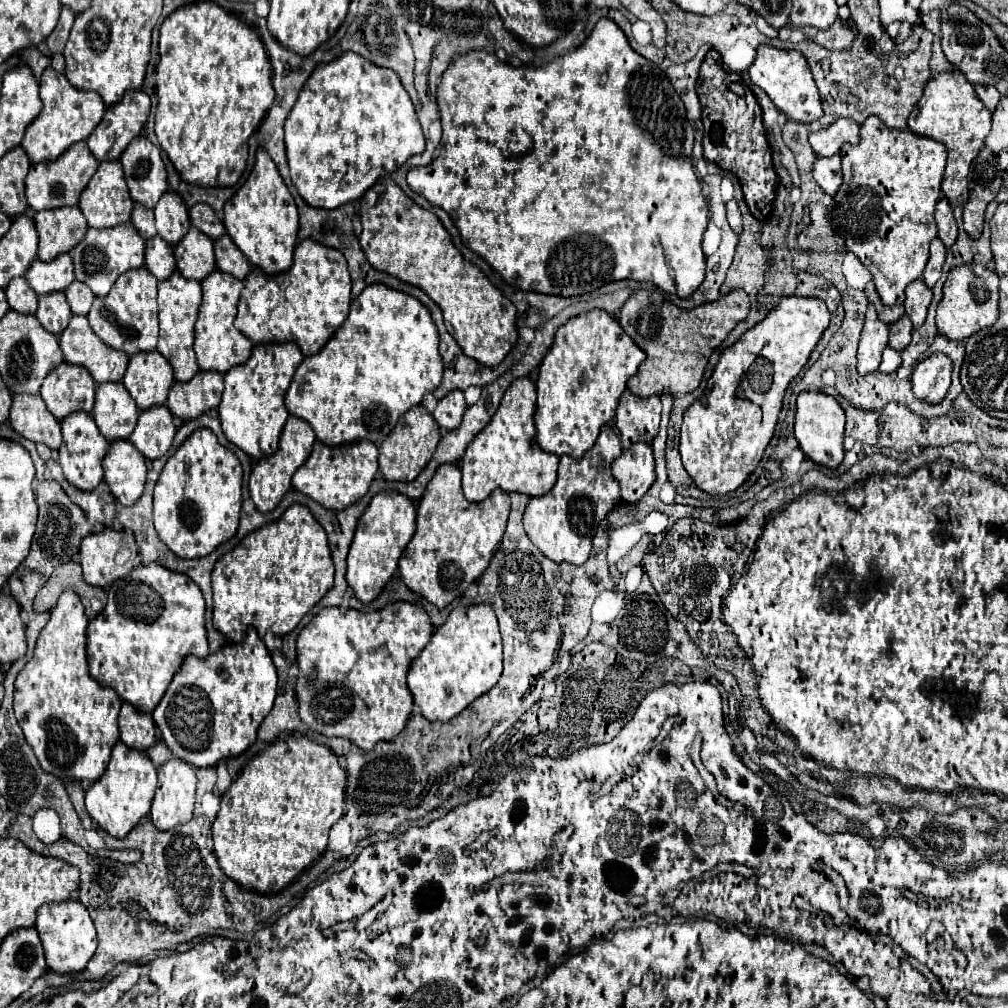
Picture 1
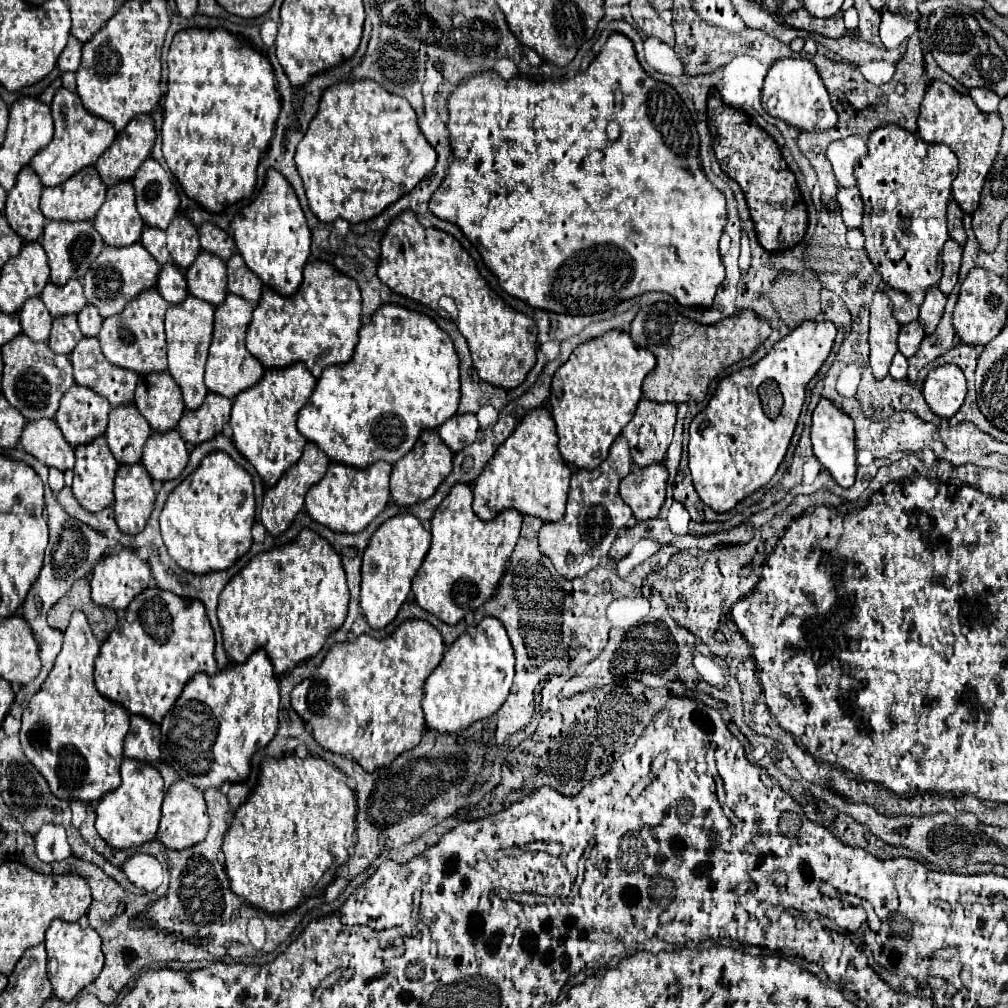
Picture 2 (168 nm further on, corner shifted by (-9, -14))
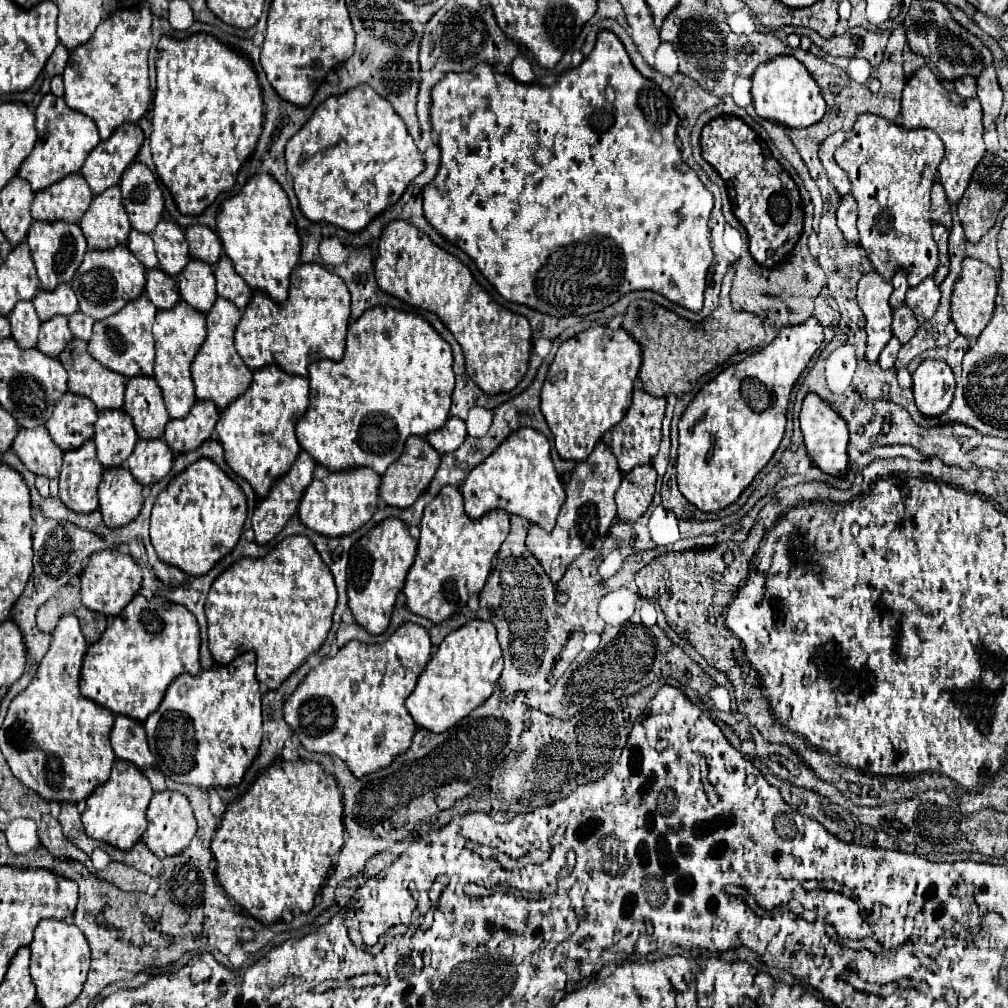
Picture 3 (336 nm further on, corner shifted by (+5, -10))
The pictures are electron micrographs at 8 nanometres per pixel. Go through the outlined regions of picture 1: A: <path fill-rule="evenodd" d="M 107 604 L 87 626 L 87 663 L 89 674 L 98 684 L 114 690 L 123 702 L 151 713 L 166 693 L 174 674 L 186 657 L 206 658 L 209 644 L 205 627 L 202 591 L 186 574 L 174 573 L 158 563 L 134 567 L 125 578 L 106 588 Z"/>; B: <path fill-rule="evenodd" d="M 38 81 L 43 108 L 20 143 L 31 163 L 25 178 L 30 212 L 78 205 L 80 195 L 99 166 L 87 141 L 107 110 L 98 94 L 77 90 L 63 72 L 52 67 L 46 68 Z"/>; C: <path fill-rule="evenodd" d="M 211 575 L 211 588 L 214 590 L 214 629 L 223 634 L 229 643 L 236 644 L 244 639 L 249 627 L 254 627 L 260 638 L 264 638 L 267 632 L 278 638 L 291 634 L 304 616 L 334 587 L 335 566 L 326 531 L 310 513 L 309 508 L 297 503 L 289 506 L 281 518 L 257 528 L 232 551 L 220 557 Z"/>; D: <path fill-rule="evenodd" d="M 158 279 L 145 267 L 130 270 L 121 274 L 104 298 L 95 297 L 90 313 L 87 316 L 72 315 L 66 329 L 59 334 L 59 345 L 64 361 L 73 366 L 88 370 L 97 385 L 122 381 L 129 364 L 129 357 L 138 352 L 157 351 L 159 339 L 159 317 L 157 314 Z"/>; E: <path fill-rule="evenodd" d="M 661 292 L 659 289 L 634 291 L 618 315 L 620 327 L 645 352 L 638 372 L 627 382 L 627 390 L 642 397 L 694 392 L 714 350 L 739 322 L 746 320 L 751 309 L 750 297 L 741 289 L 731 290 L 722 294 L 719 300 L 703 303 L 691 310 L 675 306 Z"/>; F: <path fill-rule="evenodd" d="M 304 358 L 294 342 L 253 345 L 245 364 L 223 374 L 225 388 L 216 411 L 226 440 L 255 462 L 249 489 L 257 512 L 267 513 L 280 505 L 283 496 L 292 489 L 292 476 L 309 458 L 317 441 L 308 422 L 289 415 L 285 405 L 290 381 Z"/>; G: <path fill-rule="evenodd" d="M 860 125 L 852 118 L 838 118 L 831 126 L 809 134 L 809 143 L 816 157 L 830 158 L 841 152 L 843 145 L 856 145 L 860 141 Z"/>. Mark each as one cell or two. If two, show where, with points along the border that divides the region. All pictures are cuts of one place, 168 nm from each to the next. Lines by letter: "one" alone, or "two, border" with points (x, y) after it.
A: one
B: two, border (86, 141), (77, 141), (54, 159), (46, 159), (31, 164)
C: one
D: two, border (87, 316), (89, 326), (93, 332), (104, 343), (120, 350), (128, 357)
E: one
F: two, border (289, 415), (279, 437), (277, 449), (255, 462)
G: one

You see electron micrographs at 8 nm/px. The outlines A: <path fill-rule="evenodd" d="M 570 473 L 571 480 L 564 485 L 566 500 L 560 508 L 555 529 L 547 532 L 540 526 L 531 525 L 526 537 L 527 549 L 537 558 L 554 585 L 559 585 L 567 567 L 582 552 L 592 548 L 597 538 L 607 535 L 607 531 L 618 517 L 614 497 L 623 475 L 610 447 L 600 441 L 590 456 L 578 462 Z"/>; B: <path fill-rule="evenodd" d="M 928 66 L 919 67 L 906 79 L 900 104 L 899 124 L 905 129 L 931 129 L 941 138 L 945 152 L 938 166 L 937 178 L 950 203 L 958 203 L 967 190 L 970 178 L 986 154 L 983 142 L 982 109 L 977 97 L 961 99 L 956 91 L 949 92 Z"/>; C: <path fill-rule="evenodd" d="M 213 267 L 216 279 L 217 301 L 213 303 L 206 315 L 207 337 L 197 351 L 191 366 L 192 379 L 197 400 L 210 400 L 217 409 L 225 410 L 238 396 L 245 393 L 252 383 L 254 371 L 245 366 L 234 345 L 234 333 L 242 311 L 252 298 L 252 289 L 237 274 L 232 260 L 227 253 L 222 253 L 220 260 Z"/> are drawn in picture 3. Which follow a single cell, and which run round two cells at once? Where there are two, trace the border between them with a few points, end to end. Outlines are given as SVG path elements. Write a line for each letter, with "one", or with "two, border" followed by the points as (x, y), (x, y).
A: one
B: one
C: two, border (218, 297), (225, 297), (241, 311)

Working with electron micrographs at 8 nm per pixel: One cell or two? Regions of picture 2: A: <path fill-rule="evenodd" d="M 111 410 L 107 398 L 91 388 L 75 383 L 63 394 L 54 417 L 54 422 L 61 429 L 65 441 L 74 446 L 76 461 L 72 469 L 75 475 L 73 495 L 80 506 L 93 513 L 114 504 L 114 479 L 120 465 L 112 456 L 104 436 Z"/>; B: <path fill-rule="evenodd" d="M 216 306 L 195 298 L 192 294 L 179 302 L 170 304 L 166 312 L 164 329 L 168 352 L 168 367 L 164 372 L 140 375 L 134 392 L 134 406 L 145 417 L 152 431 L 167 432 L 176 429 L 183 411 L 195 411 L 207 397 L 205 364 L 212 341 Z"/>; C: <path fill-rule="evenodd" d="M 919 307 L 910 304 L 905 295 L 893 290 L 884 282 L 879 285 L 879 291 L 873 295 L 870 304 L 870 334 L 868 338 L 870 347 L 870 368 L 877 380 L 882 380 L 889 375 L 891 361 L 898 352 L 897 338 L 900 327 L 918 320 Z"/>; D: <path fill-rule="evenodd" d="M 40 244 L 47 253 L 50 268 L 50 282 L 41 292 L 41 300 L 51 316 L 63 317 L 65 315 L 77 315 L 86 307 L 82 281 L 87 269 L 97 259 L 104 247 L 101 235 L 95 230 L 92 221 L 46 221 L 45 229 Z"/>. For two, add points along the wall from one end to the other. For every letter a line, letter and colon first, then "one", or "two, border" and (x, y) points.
A: two, border (103, 435), (99, 435), (87, 443), (80, 443), (74, 447)
B: two, border (167, 370), (180, 388), (181, 397), (186, 409)
C: two, border (879, 291), (890, 300), (892, 315), (901, 325)
D: two, border (80, 280), (75, 277), (69, 278), (61, 284), (50, 282)

